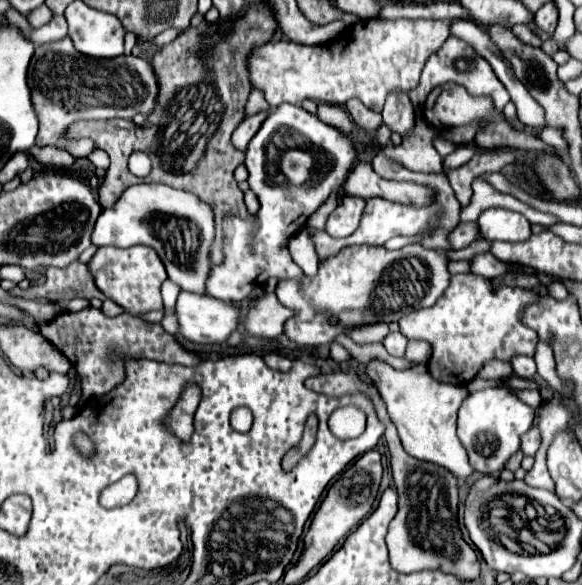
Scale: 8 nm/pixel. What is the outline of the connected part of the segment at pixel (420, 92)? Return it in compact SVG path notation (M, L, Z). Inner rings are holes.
M447 38L445 44L435 54L429 56L429 60L423 68L419 86L409 92L409 98L411 98L413 106L423 106L427 94L431 92L431 88L435 88L439 84L447 84L447 82L455 82L455 84L465 86L471 96L491 98L495 112L503 112L505 104L509 102L509 94L503 88L503 84L497 82L497 76L491 72L491 66L481 56L475 56L475 52L471 52L471 48L467 48L467 44L463 44L461 40L455 40L455 38Z

